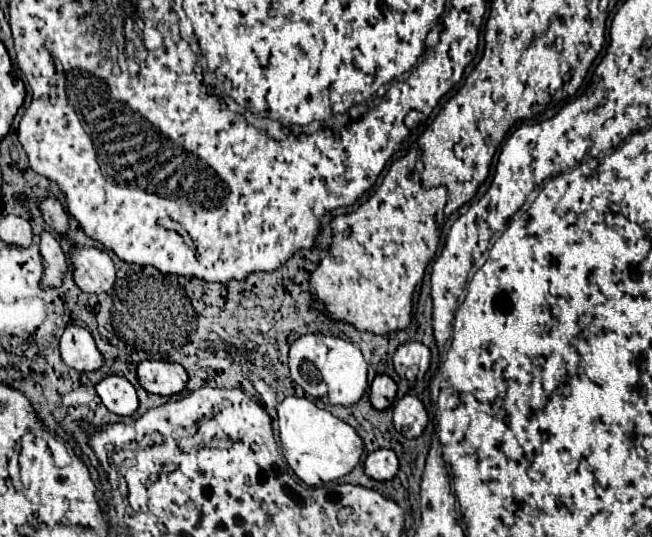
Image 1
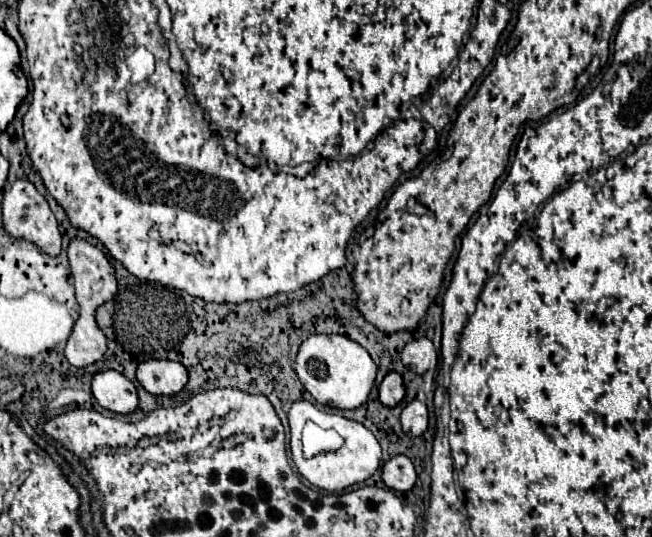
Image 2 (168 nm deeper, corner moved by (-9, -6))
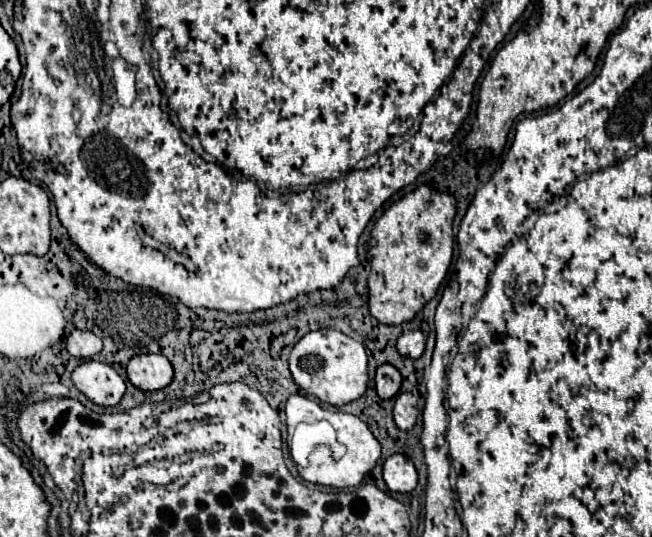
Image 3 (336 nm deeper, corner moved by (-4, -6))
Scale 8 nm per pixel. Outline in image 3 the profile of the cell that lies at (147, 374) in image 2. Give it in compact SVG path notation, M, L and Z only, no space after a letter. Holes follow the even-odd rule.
M142 354L128 362L128 378L140 390L164 390L172 378L172 364L162 354Z

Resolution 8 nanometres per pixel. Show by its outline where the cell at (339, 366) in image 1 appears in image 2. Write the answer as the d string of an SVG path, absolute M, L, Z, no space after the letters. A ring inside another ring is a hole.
M315 334L315 336L309 336L299 346L295 372L301 384L305 386L305 390L311 392L311 396L319 404L329 406L329 408L339 408L339 410L353 410L353 408L359 408L367 400L371 386L375 382L377 366L371 360L369 352L361 344L349 340L347 336Z

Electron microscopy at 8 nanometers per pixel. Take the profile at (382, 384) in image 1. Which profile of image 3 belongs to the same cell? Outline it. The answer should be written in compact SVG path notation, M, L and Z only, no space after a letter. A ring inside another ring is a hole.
M382 364L376 370L376 392L382 400L390 400L400 390L400 372L392 364Z

